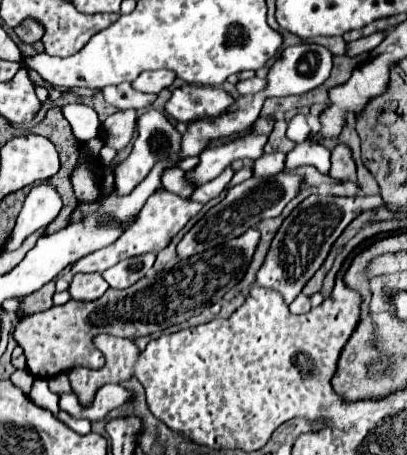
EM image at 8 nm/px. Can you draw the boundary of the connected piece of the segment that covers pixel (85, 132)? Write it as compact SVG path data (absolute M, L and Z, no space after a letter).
M65 104L63 114L69 120L77 140L87 142L91 138L101 138L101 120L91 106L85 104Z

